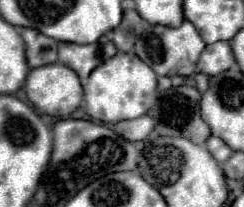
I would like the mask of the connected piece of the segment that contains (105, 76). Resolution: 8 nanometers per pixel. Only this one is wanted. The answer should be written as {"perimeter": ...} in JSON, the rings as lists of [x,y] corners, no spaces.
{"perimeter":[[[117,52],[111,60],[103,62],[99,68],[95,68],[95,72],[91,72],[83,90],[85,90],[85,112],[93,120],[115,124],[121,120],[139,118],[147,114],[157,96],[157,76],[133,52],[129,54]]]}

